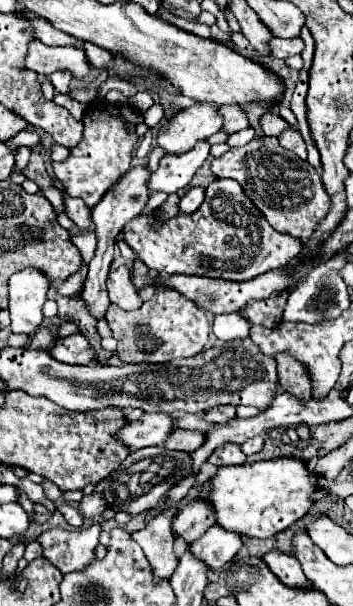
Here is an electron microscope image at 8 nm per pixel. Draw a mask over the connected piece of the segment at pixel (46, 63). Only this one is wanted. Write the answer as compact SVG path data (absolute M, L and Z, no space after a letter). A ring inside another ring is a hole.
M30 41L28 53L26 53L26 69L40 73L40 75L52 75L58 69L68 69L76 79L84 79L90 73L90 65L86 61L86 55L82 49L76 47L48 47L40 41Z

